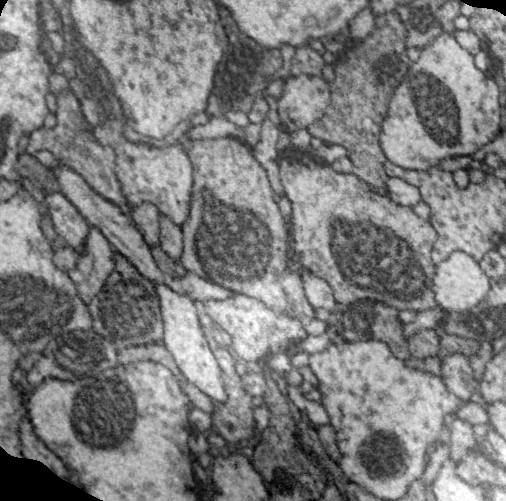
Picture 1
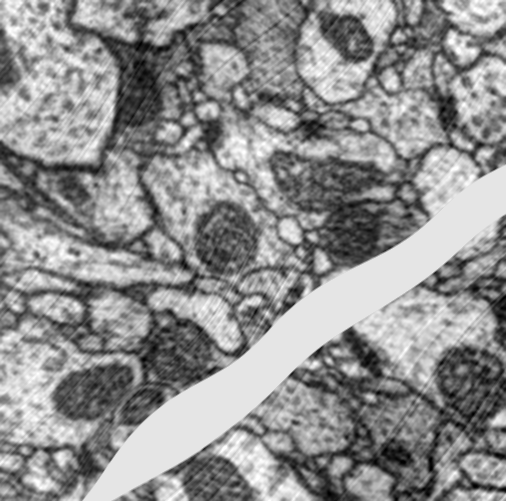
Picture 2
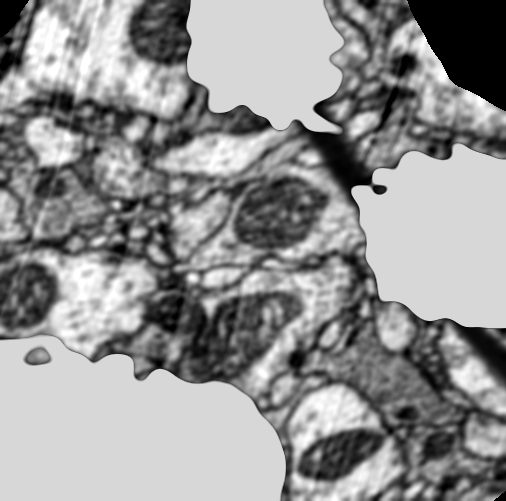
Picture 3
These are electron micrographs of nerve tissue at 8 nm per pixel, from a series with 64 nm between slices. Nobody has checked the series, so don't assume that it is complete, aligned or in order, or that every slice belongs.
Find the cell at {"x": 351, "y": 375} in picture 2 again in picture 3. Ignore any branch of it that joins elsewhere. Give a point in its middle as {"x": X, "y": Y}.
{"x": 115, "y": 239}

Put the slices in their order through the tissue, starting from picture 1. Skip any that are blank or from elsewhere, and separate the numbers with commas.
1, 3, 2

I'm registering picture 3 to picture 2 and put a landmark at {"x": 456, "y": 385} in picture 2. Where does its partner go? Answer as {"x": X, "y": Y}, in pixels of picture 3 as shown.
{"x": 36, "y": 279}

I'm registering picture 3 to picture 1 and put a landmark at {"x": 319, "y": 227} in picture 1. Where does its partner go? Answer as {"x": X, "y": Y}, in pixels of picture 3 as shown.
{"x": 281, "y": 291}

